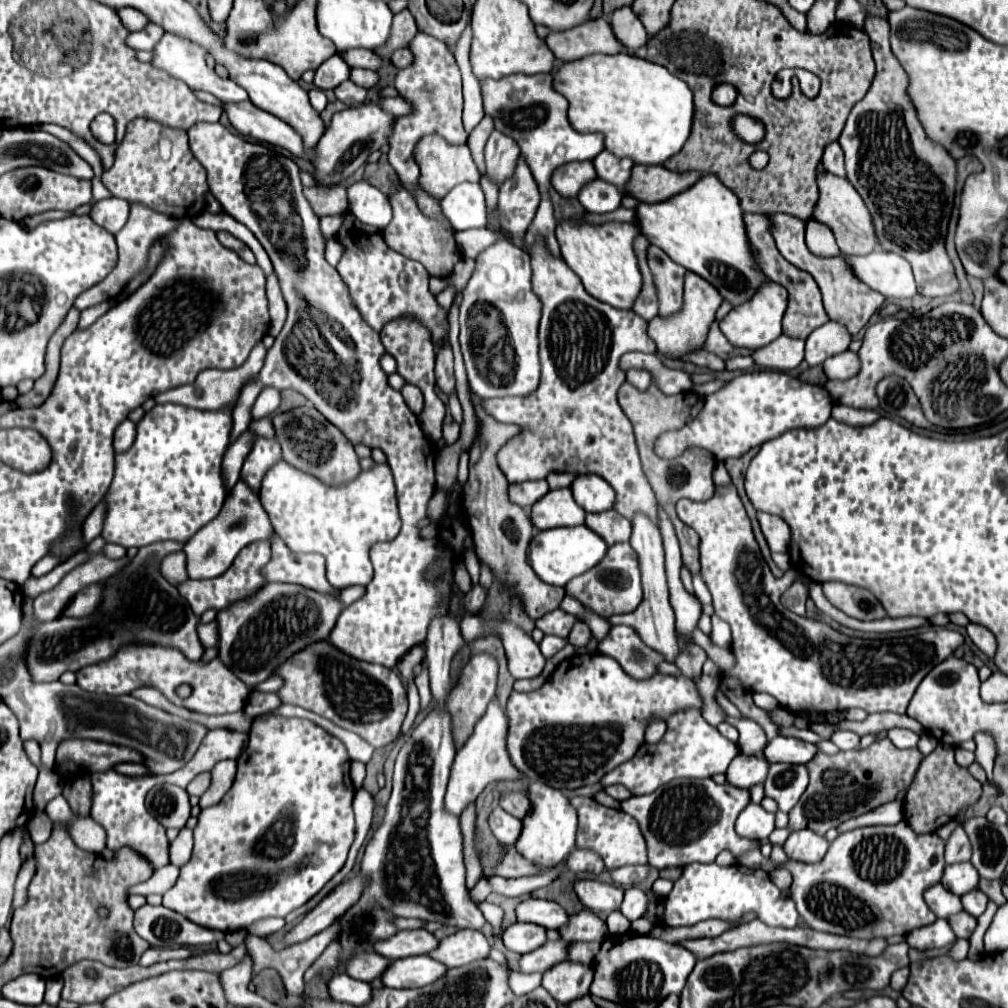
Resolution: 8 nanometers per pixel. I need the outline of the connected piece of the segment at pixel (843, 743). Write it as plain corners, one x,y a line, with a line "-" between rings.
840,730
840,732
834,732
834,734
832,734
832,742
834,742
840,750
854,750
854,748
858,748
858,744
860,744
860,736
854,734
854,732
848,732
848,730

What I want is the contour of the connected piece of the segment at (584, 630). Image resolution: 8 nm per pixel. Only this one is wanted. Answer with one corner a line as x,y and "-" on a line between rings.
576,622
568,640
574,644
574,646
584,646
588,640
590,640
590,628
584,624
584,622

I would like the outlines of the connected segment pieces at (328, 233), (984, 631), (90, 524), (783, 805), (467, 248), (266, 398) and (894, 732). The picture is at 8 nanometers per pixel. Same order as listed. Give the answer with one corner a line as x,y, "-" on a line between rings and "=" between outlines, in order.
344,214
320,218
320,228
322,228
322,234
324,234
326,240
338,234
338,230
340,230
340,226
342,226
342,218
344,218
=
970,622
966,626
966,632
971,641
976,644
988,658
994,658
996,648
998,648
998,642
996,642
994,634
992,634
988,628
=
100,504
100,506
96,506
94,510
92,510
92,514
86,518
86,522
84,522
84,526
82,526
82,544
84,546
88,546
88,542
92,542
94,538
98,538
100,536
100,532
102,532
102,518
104,518
104,506
=
784,762
770,764
764,788
766,796
776,800
778,810
790,812
798,804
806,786
808,786
808,768
804,764
798,766
790,766
=
478,228
478,230
466,230
466,232
456,232
456,242
458,248
464,256
476,258
480,254
480,248
488,248
498,240
496,232
488,228
=
264,388
256,400
256,406
252,406
252,418
264,418
272,416
282,402
282,394
276,388
=
892,728
888,730
888,738
896,748
914,748
918,744
918,734
904,728

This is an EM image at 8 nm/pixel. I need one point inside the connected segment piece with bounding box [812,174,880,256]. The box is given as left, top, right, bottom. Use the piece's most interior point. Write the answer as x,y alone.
840,207

